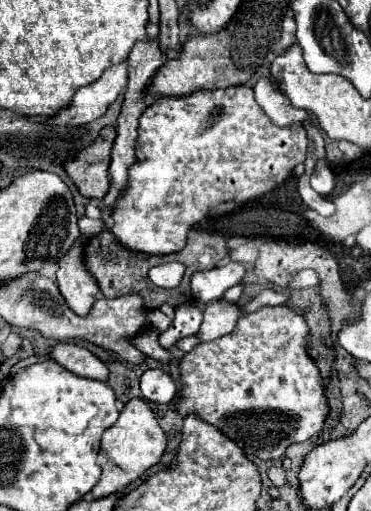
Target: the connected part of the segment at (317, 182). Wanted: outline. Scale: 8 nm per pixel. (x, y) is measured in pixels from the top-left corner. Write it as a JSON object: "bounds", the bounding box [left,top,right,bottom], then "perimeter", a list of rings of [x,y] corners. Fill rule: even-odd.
{"bounds":[311,159,335,197],"perimeter":[[[325,159],[317,161],[317,167],[311,175],[311,187],[321,195],[321,197],[327,197],[335,187],[335,175],[332,169],[329,169],[329,165],[325,163]]]}

